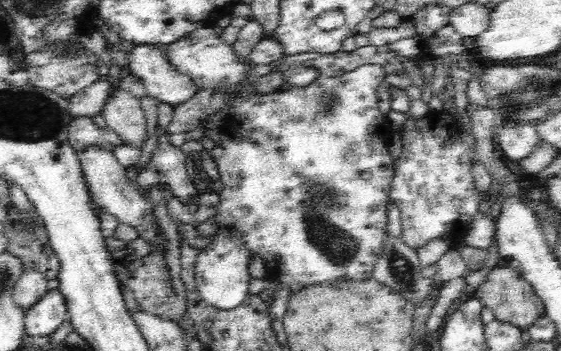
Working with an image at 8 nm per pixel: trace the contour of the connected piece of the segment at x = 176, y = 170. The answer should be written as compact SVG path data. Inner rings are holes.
M167 133L159 136L152 159L137 174L136 183L139 184L141 192L148 195L152 185L163 184L185 206L200 206L199 189L189 178L185 155L180 147L169 142Z

